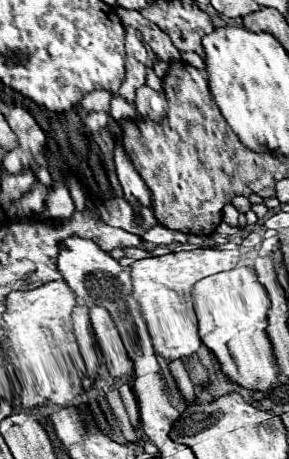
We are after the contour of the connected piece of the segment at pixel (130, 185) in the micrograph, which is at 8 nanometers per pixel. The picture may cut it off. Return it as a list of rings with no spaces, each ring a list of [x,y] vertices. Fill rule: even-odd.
[[[116,145],[116,151],[114,151],[114,163],[116,171],[118,171],[118,179],[120,179],[120,185],[124,189],[124,197],[126,201],[130,201],[130,205],[144,205],[144,207],[150,207],[152,203],[152,195],[150,195],[150,189],[148,185],[142,181],[142,177],[138,175],[138,171],[134,169],[132,161],[126,157],[124,149],[120,145]]]

